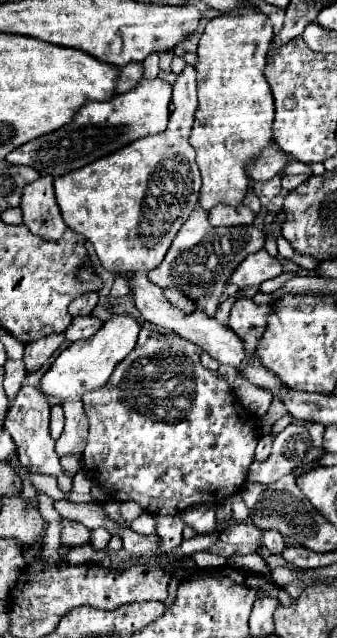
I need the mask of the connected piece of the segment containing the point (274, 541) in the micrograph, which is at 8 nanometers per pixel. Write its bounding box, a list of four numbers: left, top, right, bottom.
[263,532,285,554]

